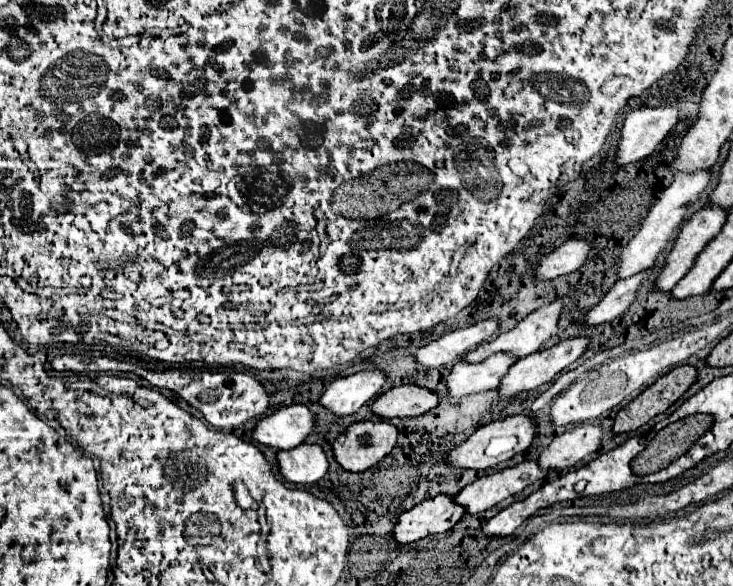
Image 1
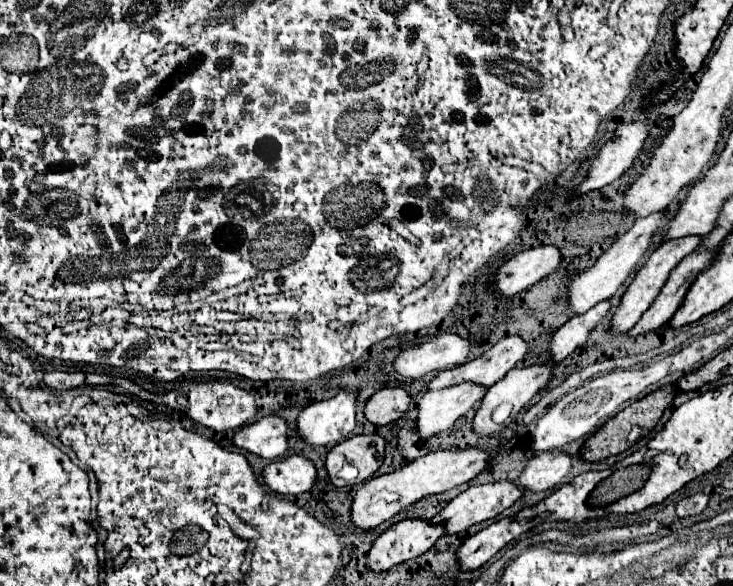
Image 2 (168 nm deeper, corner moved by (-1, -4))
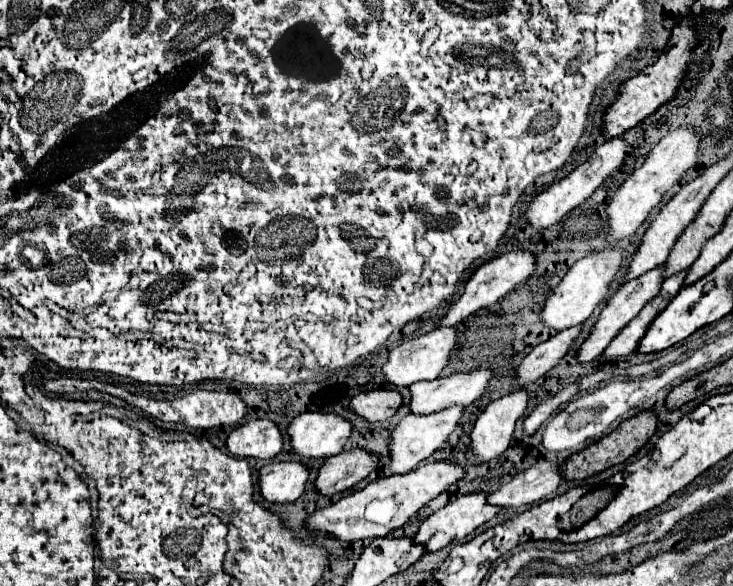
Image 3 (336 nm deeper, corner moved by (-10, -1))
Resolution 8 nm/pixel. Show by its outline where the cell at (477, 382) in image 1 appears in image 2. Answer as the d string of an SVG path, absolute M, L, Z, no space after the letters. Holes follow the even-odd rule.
M461 383L461 385L447 387L447 389L425 393L417 405L417 419L415 419L415 431L417 431L419 439L429 439L433 435L439 435L445 429L451 429L459 417L463 417L469 409L473 409L483 399L485 391L487 391L485 387Z

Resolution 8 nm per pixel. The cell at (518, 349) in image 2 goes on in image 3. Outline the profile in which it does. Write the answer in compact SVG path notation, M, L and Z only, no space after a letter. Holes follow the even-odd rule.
M476 368L472 372L458 372L444 378L416 382L410 386L414 414L430 414L452 404L472 404L482 398L490 382L496 378L494 370Z

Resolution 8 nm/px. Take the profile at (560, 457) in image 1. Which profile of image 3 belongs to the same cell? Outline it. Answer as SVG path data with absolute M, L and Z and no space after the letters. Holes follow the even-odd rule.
M538 460L534 466L516 474L508 484L490 494L488 502L502 508L532 506L544 500L548 494L556 492L562 482L564 476L560 472L560 464L550 460Z

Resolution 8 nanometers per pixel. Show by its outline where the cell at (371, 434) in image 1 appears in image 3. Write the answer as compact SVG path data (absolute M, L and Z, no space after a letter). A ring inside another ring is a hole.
M352 448L346 452L340 452L336 456L326 458L324 466L320 468L316 488L324 496L340 494L360 480L368 478L370 472L374 472L380 464L378 454L368 452L364 448Z

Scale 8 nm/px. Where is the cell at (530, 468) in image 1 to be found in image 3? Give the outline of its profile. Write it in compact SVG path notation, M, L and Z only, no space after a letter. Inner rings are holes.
M486 492L464 494L464 496L456 498L454 502L450 502L448 506L440 508L438 512L430 514L430 516L422 522L420 530L416 532L416 542L424 544L428 552L440 550L440 548L448 546L450 542L454 542L454 540L462 540L464 536L472 534L480 524L492 520L500 510L502 510L500 506L492 506L492 504L488 504L488 494L486 494Z

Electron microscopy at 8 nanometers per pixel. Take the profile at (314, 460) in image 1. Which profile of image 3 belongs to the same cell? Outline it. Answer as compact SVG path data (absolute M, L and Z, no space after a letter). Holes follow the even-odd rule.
M268 462L260 468L260 494L268 502L294 502L302 496L308 476L302 462Z

